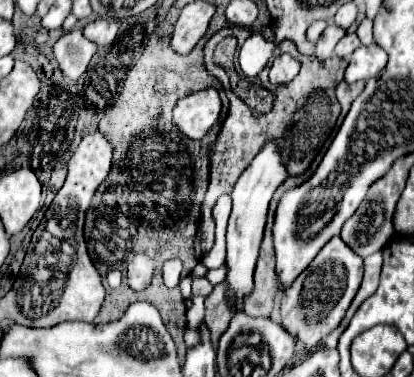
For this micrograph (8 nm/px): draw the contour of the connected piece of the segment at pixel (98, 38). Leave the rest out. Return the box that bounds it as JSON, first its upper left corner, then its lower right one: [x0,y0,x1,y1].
[83,18,119,46]

